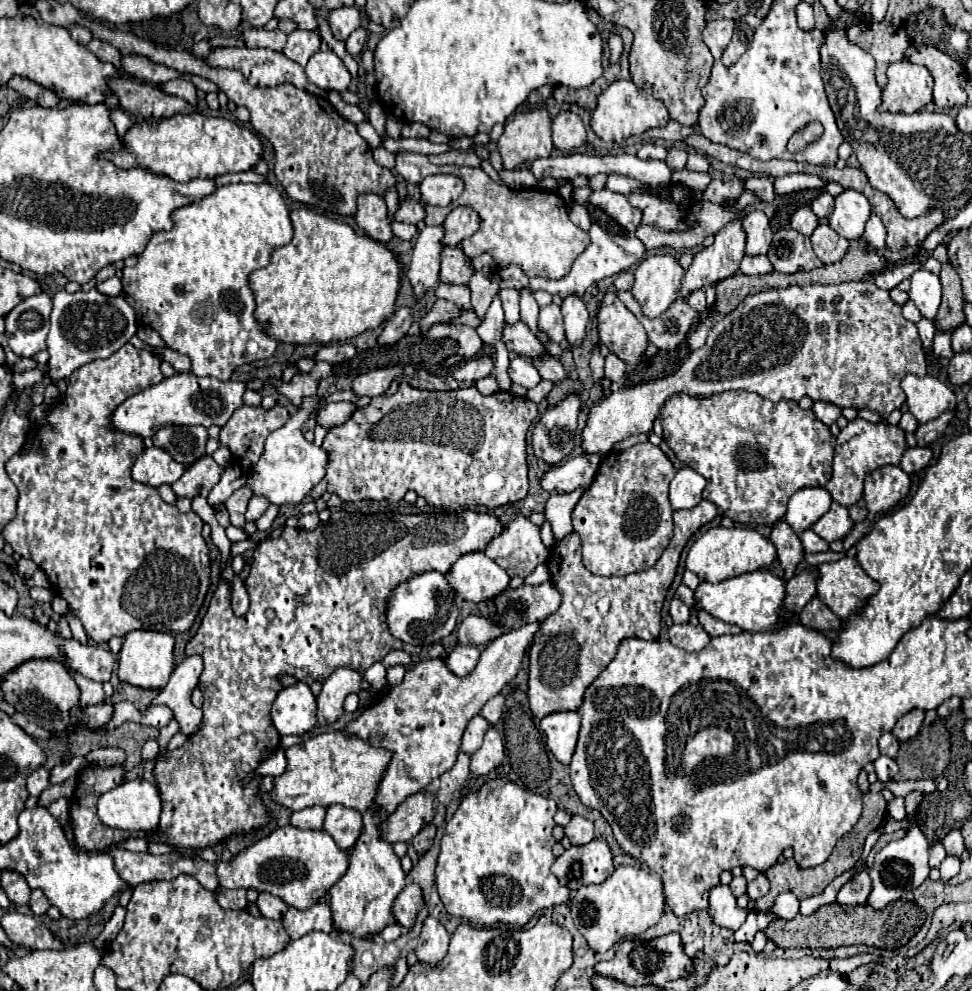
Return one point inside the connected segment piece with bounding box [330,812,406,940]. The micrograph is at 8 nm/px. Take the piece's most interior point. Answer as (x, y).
(361, 901)

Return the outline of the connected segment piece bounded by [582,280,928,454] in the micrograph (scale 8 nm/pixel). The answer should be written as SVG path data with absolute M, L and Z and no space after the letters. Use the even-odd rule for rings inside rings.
M870 280L828 286L790 286L784 290L772 288L746 296L734 312L718 320L710 330L706 344L692 352L676 374L602 396L602 400L596 402L588 412L588 420L582 430L582 448L584 452L608 454L616 442L632 434L650 432L652 422L660 416L660 408L666 398L680 392L690 396L710 396L728 390L748 390L772 402L800 400L802 396L810 396L812 400L824 400L840 408L850 406L856 410L876 410L886 418L892 410L906 402L906 394L900 388L900 380L906 374L926 376L926 356L916 326L904 320L900 306L890 300L888 290L878 288Z

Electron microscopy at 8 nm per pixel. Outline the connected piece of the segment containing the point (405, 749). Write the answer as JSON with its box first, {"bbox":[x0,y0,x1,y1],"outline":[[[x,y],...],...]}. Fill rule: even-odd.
{"bbox":[348,622,540,812],"outline":[[[540,622],[524,624],[524,628],[498,636],[482,650],[474,672],[464,678],[452,674],[440,658],[412,664],[406,668],[402,684],[390,688],[384,698],[362,710],[362,714],[348,724],[348,734],[366,740],[372,746],[382,746],[394,752],[380,782],[376,804],[382,804],[386,812],[392,812],[408,796],[424,790],[434,778],[454,766],[466,724],[518,674],[524,652],[532,644],[538,630]],[[402,724],[412,728],[408,736],[400,734]]]}

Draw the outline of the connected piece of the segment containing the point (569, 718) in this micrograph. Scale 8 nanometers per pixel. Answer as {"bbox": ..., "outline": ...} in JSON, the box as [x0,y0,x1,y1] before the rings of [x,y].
{"bbox":[540,712,580,764],"outline":[[[578,712],[548,714],[540,720],[540,730],[546,734],[546,744],[556,756],[556,760],[562,764],[570,764],[580,730]]]}

